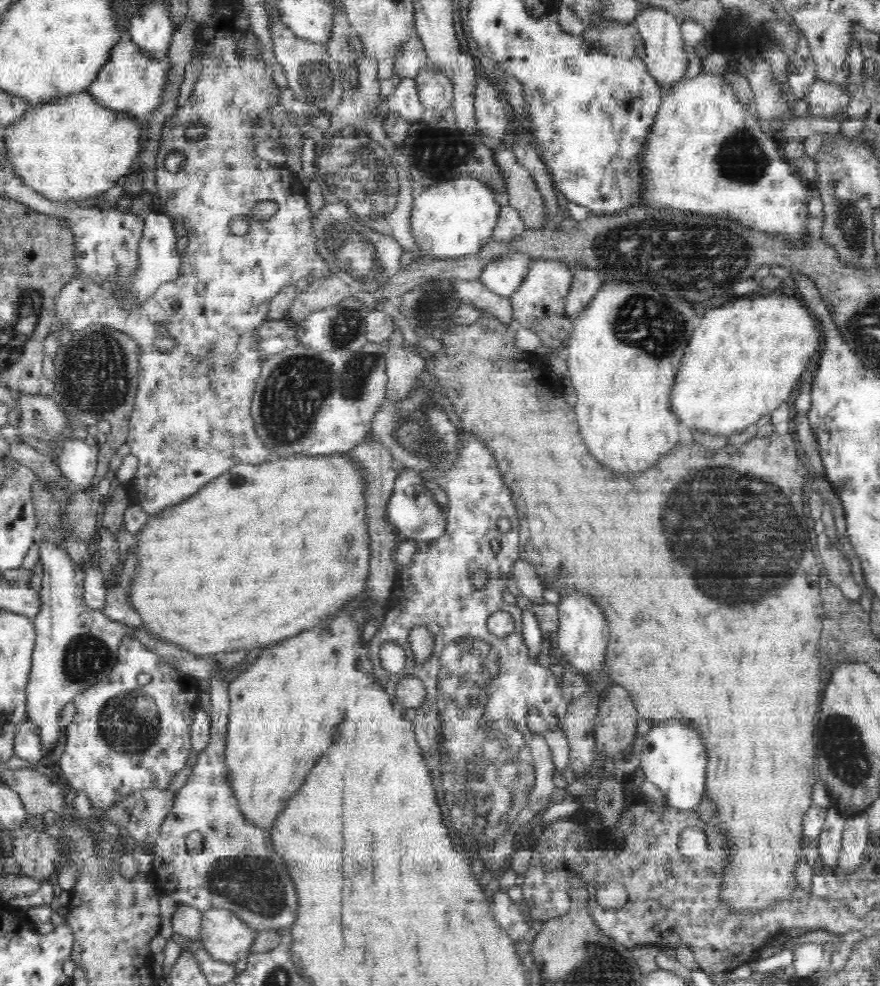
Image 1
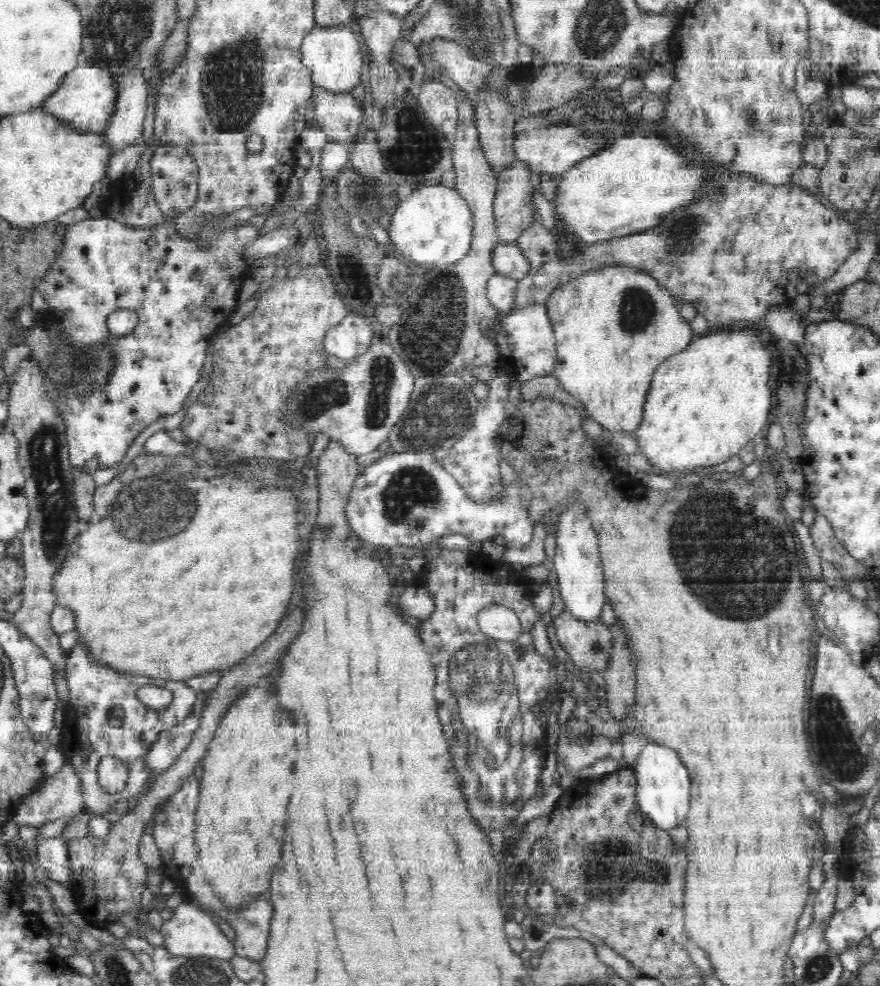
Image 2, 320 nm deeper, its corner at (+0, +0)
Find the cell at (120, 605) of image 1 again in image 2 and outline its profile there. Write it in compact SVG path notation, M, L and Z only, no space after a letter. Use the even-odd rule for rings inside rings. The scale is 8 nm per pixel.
M77 642L68 652L64 677L69 688L69 702L65 710L65 728L59 749L66 760L78 772L82 780L86 810L92 815L104 815L110 806L122 798L136 800L142 786L150 780L150 769L146 766L145 756L150 747L160 738L162 732L174 728L181 720L193 715L194 705L198 700L196 691L185 680L152 680L142 675L118 672L108 664L97 664L89 652L88 645ZM151 683L173 692L173 702L167 708L148 709L138 699L138 688ZM104 756L116 756L129 765L129 778L125 788L114 794L106 793L98 782L98 765Z

